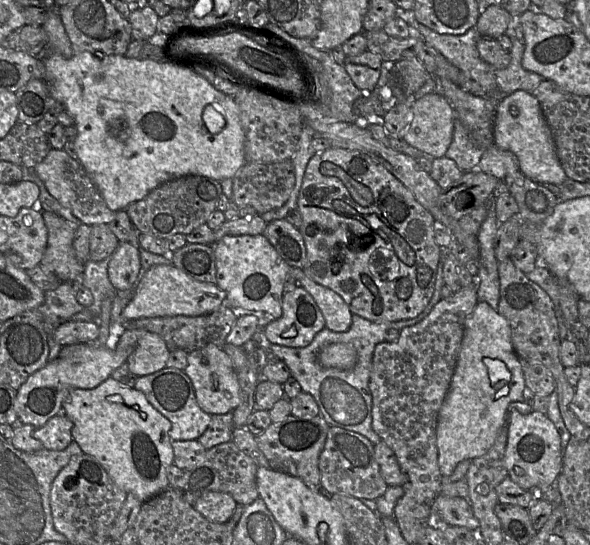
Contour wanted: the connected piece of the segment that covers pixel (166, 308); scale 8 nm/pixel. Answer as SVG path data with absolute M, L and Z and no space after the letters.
M173 264L152 266L143 272L132 291L131 299L122 311L122 325L141 318L189 316L209 314L227 304L227 295L217 284L200 282Z

